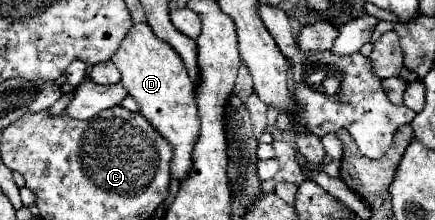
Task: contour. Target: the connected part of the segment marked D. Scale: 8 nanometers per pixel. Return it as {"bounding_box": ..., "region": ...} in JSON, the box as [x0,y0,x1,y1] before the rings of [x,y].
{"bounding_box":[112,22,200,180],"region":[[[138,22],[124,36],[112,62],[122,74],[124,88],[140,104],[140,114],[146,116],[146,120],[150,120],[150,124],[174,146],[172,176],[182,180],[192,166],[192,148],[200,132],[198,108],[192,92],[194,82],[190,80],[182,58],[168,42],[160,40],[146,22]]]}

